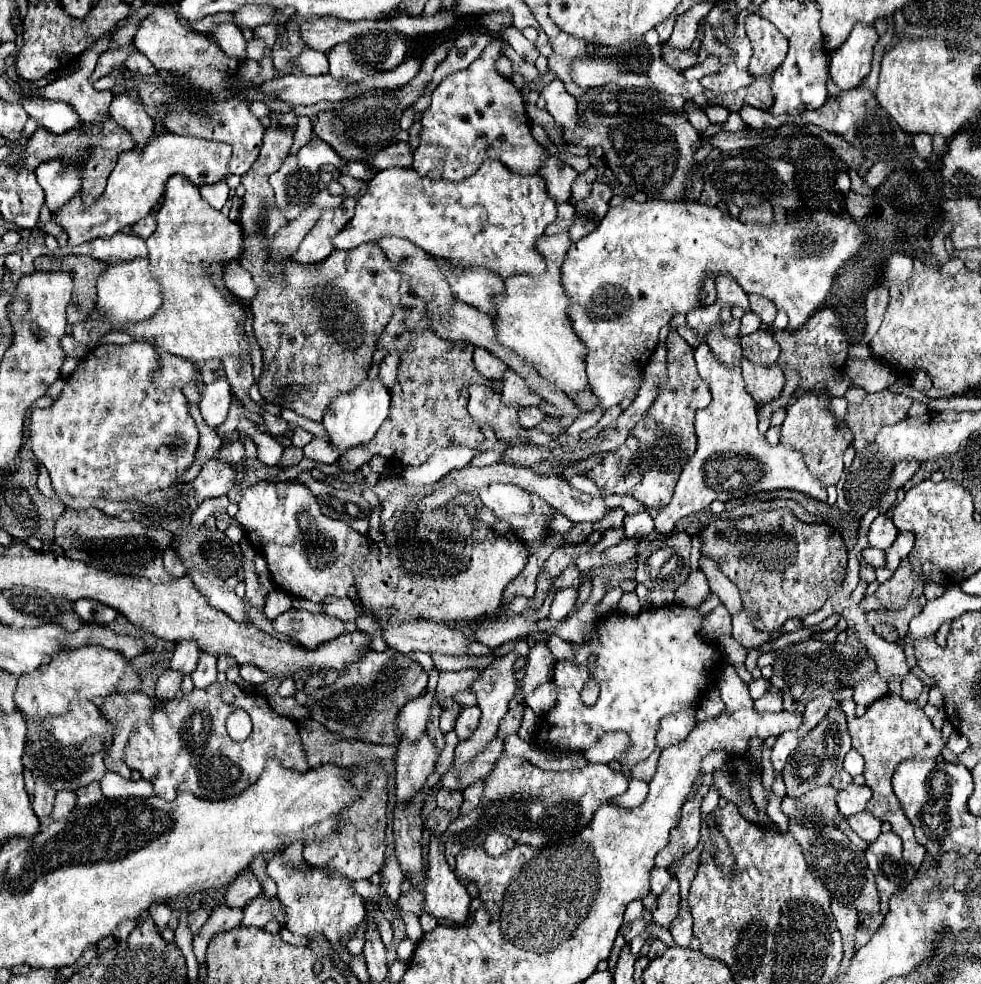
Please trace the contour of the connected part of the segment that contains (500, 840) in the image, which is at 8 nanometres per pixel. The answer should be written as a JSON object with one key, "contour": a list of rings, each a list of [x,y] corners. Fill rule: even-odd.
{"contour":[[[491,833],[487,835],[485,839],[485,851],[491,855],[491,857],[499,857],[503,855],[507,849],[511,849],[515,843],[513,839],[509,839],[509,835],[501,835],[501,833]]]}

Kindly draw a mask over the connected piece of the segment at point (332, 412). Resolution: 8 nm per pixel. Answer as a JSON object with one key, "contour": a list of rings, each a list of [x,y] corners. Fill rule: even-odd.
{"contour":[[[375,357],[375,363],[369,369],[367,379],[357,385],[353,391],[349,393],[341,393],[337,395],[331,405],[325,411],[323,417],[323,425],[329,433],[329,439],[335,447],[339,447],[339,451],[343,453],[349,447],[367,443],[375,437],[375,433],[379,431],[379,427],[385,423],[385,419],[389,417],[389,389],[381,383],[379,379],[379,357]]]}

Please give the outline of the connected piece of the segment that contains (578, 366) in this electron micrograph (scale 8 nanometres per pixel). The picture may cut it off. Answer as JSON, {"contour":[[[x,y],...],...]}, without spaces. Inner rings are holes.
{"contour":[[[567,233],[553,237],[539,237],[535,243],[537,253],[547,261],[547,271],[543,275],[513,275],[505,279],[505,295],[493,299],[497,307],[497,337],[499,341],[521,355],[525,361],[533,363],[541,377],[551,381],[557,389],[573,397],[577,391],[587,389],[585,375],[585,345],[573,333],[567,317],[569,299],[561,287],[561,263],[571,241]]]}

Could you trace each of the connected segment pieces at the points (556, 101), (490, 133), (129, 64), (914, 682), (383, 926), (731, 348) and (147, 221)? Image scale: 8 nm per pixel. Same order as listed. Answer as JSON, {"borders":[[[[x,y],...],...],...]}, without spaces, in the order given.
{"borders":[[[[559,79],[547,81],[539,93],[547,103],[545,109],[551,113],[551,117],[555,119],[559,127],[575,127],[577,119],[575,119],[575,109],[573,109],[573,95],[565,91]]],[[[491,43],[477,61],[473,61],[467,69],[445,77],[433,91],[433,101],[429,109],[423,111],[421,117],[421,125],[423,125],[421,145],[415,149],[415,161],[413,161],[413,169],[419,175],[431,179],[461,181],[465,177],[471,177],[485,159],[497,159],[505,163],[513,173],[521,173],[521,175],[537,173],[537,169],[543,165],[547,153],[531,137],[531,125],[519,89],[509,79],[501,77],[495,71],[497,57],[499,57],[499,45]]],[[[139,51],[129,53],[129,57],[125,59],[125,67],[127,67],[133,75],[143,75],[143,77],[157,73],[157,69],[151,65],[151,61],[149,61],[143,53],[139,53]]],[[[909,673],[909,675],[901,681],[901,687],[903,687],[901,697],[907,699],[907,701],[915,701],[915,699],[921,695],[921,691],[923,691],[923,683],[921,683],[921,679],[915,677],[913,673]]],[[[381,911],[377,912],[377,923],[379,932],[384,945],[388,948],[393,940],[393,929],[391,924],[386,924],[386,919]]],[[[721,323],[713,325],[711,331],[705,335],[705,341],[711,349],[711,353],[725,365],[739,367],[741,363],[741,345],[739,339],[729,339],[721,333]]],[[[147,215],[145,219],[141,219],[141,221],[137,221],[133,225],[133,233],[139,235],[139,237],[143,237],[143,239],[149,239],[149,235],[153,235],[153,231],[155,231],[155,225],[157,225],[155,217]]]]}

